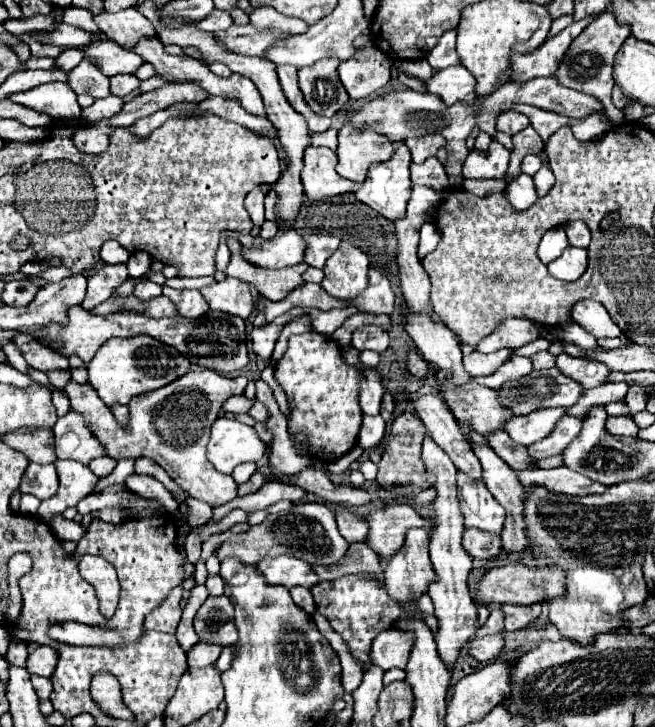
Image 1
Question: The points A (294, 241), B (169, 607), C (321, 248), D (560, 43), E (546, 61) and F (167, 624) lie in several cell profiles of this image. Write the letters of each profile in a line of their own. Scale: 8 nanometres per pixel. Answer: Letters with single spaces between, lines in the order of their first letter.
A
B F
C
D E

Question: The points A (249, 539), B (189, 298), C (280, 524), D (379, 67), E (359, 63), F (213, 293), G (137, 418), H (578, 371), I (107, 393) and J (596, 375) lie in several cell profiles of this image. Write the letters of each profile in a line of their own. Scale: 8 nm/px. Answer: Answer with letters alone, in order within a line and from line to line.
A C
B
D E
F
G
H J
I

